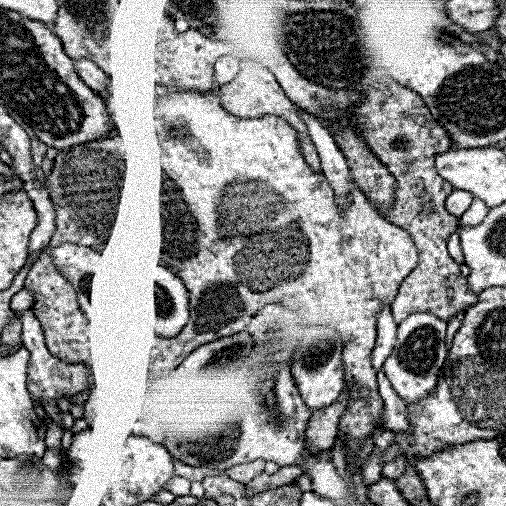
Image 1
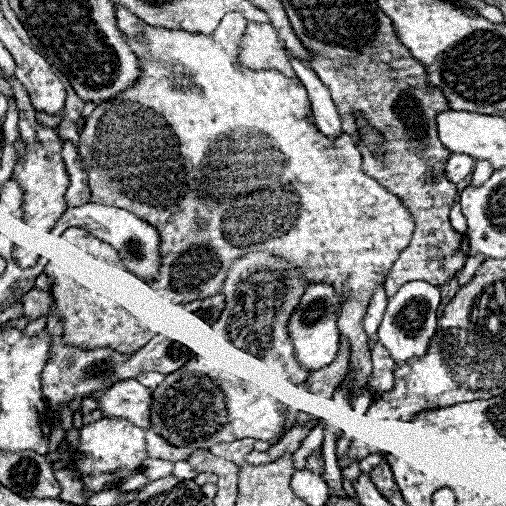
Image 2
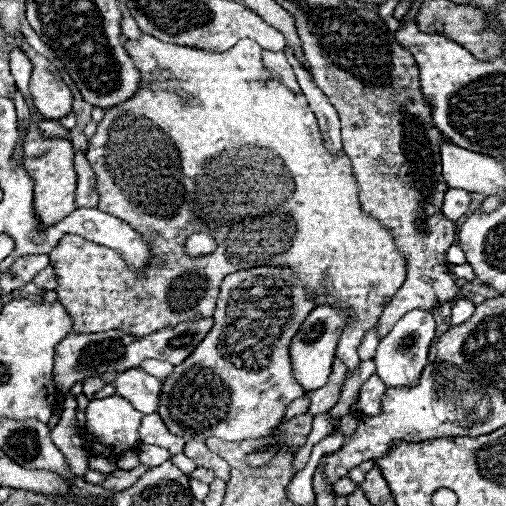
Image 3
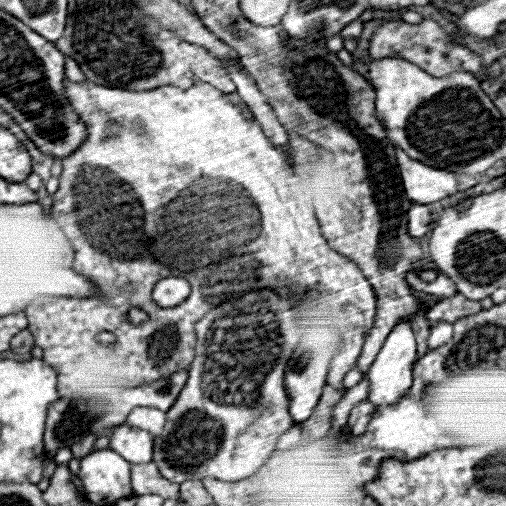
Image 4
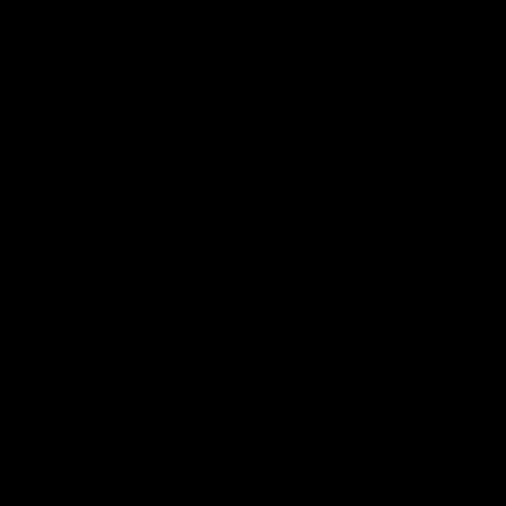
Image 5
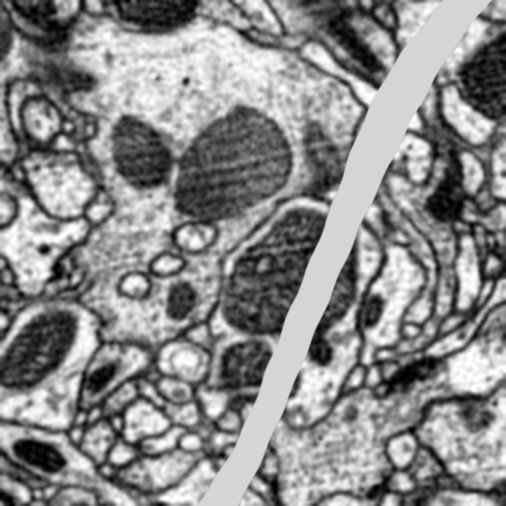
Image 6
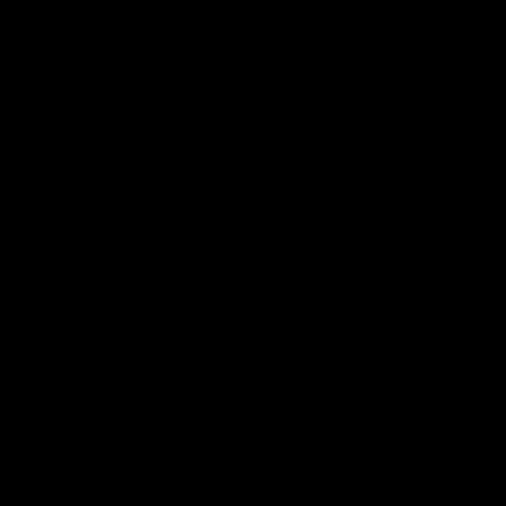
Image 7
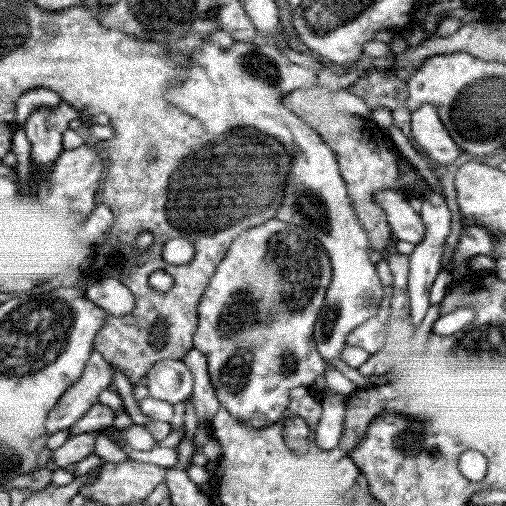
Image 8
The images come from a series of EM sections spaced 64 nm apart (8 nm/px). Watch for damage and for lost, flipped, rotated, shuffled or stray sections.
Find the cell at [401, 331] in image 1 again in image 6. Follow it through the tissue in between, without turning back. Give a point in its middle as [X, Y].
[469, 272]

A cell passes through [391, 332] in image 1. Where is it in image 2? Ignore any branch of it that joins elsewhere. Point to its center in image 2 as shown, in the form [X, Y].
[373, 319]

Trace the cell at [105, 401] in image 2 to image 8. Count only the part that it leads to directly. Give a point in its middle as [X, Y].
[156, 410]

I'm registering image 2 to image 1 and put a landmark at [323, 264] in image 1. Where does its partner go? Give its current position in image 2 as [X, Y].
[316, 225]

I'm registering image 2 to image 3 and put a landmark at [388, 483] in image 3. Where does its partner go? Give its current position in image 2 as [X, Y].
[393, 480]

